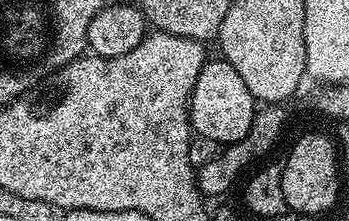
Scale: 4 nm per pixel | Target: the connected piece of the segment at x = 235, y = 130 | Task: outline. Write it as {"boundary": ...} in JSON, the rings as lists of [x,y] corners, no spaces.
{"boundary":[[[224,59],[206,60],[204,67],[199,71],[199,79],[195,79],[193,93],[189,97],[189,123],[194,134],[206,137],[209,141],[218,141],[218,146],[232,145],[235,141],[241,141],[251,131],[253,114],[255,112],[255,98],[251,91],[247,91],[247,83],[239,76],[239,71],[231,67]]]}

